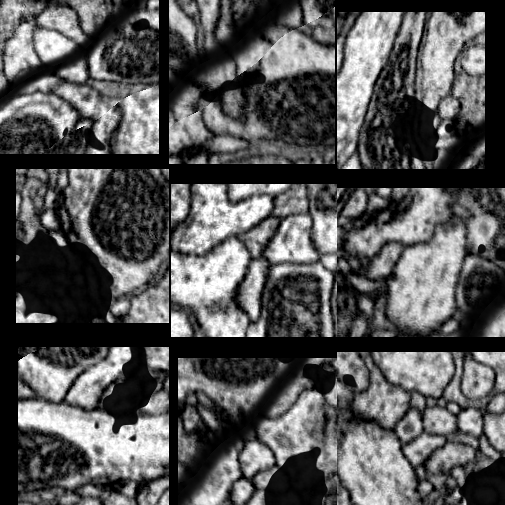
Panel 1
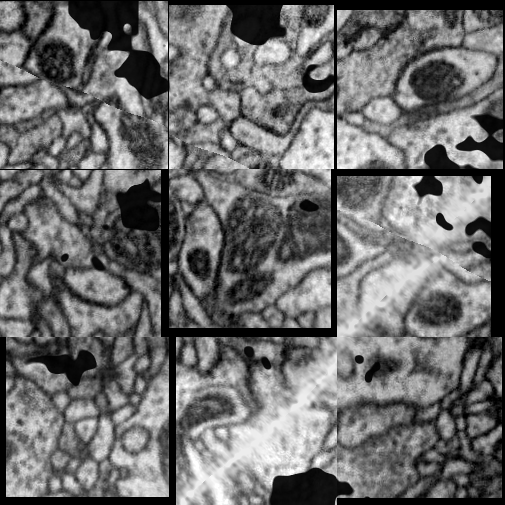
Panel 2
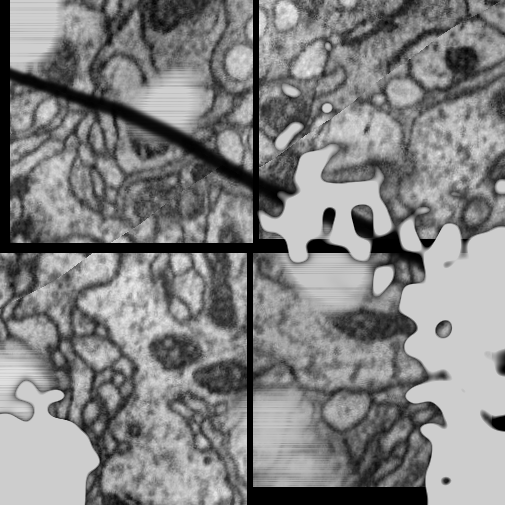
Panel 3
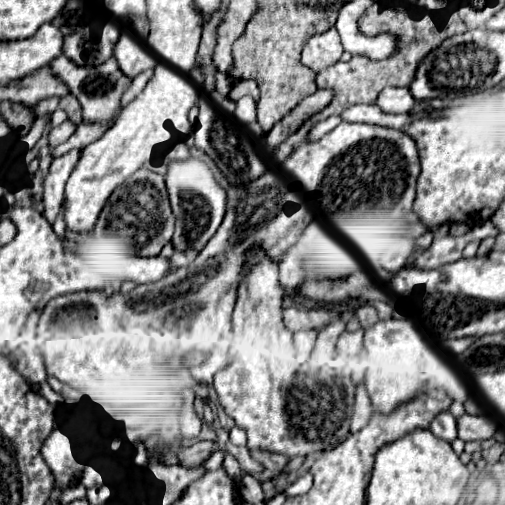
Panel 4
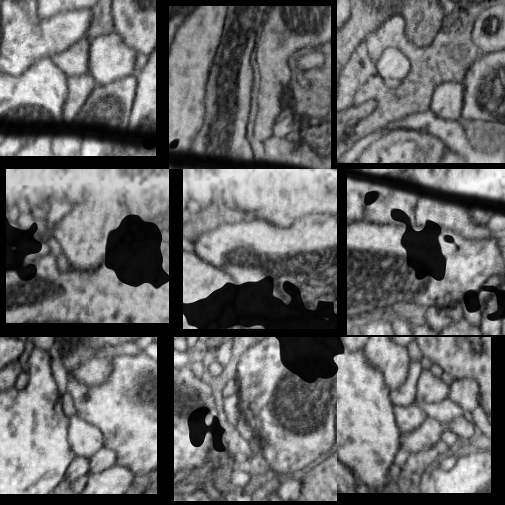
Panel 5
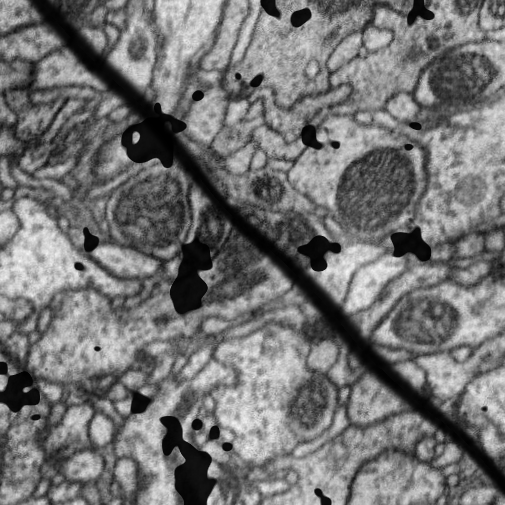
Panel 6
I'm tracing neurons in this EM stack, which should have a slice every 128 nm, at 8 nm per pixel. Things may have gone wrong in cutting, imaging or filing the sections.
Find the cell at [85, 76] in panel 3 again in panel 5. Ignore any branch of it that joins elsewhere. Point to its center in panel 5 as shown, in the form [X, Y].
[110, 61]

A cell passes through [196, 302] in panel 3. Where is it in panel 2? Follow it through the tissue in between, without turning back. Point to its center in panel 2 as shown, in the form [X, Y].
[208, 350]

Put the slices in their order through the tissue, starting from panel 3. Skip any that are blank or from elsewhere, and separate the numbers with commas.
3, 2, 6, 4, 1, 5

